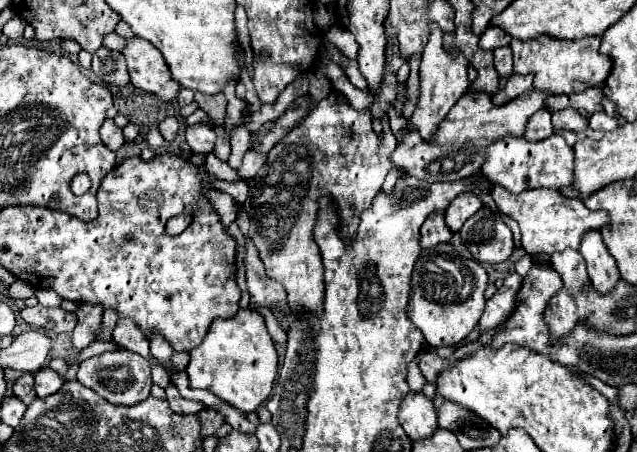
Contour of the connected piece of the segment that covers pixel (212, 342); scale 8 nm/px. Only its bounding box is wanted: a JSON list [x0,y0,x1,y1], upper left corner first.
[187,308,277,412]

